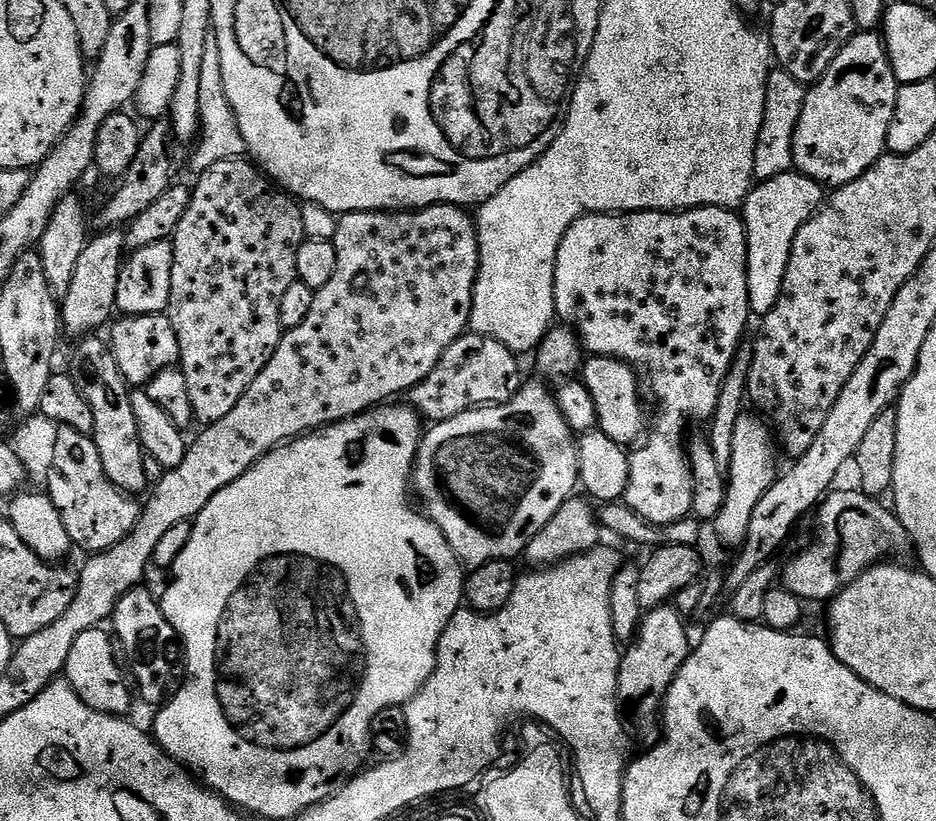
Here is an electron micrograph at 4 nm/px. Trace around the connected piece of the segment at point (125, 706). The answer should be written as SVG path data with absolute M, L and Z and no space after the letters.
M99 627L78 634L78 642L74 642L74 647L70 650L70 658L66 662L63 675L78 694L78 698L86 702L86 706L111 716L127 717L132 708L132 696L134 700L134 688L126 679L125 669L123 672L116 661L117 649L114 647L113 637L109 633L108 637L104 631L103 627Z

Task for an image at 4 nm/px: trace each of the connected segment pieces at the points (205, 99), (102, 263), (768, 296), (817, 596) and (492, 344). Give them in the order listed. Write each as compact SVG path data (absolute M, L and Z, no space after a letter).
M215 29L206 37L205 59L202 61L201 92L199 98L200 134L193 156L190 156L189 167L195 175L210 170L217 162L241 159L246 153L245 139L242 138L241 128L238 126L237 116L226 98L225 82L222 77L221 55L218 49L218 36Z
M104 230L99 234L101 236L93 235L86 250L82 250L78 267L74 269L74 282L70 282L70 290L62 297L62 328L67 335L69 332L75 338L88 338L99 333L96 331L104 323L107 325L116 312L118 278L126 259L126 236L120 230Z
M795 170L759 181L753 187L752 193L744 199L742 219L748 243L746 290L748 310L753 317L766 317L770 314L770 310L774 310L774 306L778 306L794 238L798 230L806 226L809 218L823 208L825 199L825 185Z
M859 490L829 492L815 513L815 516L817 515L816 537L813 538L812 545L802 549L785 568L782 568L783 587L805 602L811 602L811 600L831 602L843 588L858 579L867 568L873 568L874 565L887 561L889 558L899 557L896 556L899 552L909 551L908 532L902 526L902 522L889 505L887 508L886 505L880 503L884 502Z
M465 334L449 346L438 360L438 366L426 374L418 386L406 394L411 407L428 422L449 420L471 408L486 408L494 404L507 404L518 395L522 387L517 353L510 351L494 338Z

